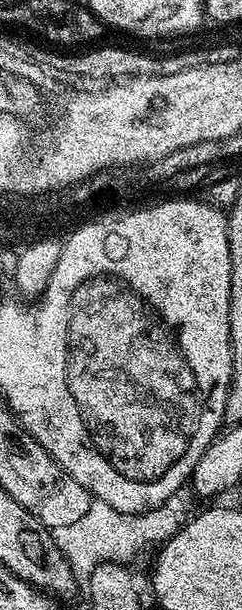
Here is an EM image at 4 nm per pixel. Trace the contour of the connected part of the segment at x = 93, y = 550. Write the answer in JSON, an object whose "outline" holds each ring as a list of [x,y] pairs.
{"outline":[[[177,493],[170,496],[158,508],[149,509],[146,513],[122,513],[114,507],[95,498],[91,500],[87,514],[68,526],[51,530],[53,541],[72,567],[75,582],[89,584],[92,571],[106,561],[128,561],[128,558],[140,552],[146,545],[160,545],[182,529],[192,517],[187,501]]]}

